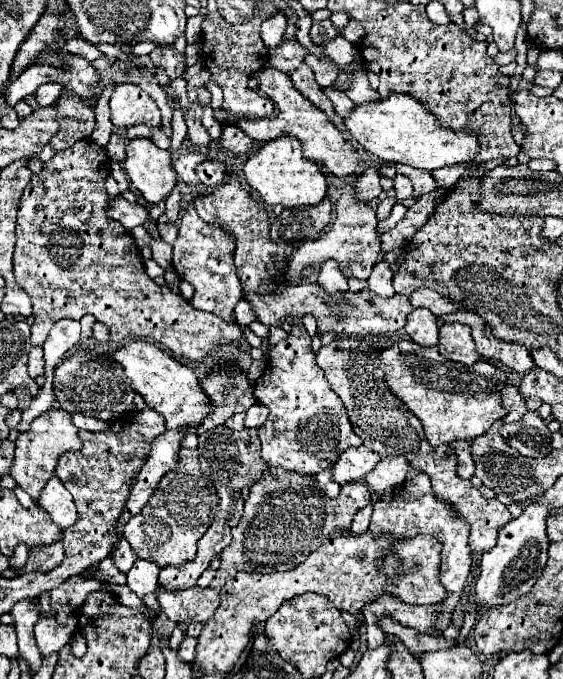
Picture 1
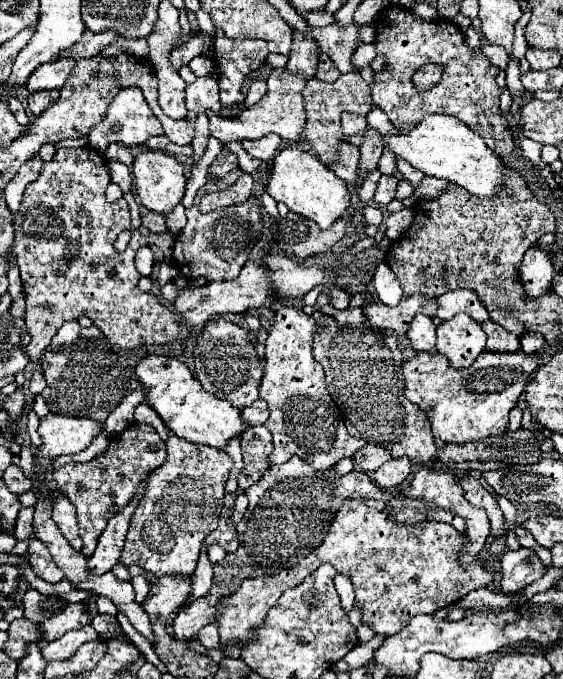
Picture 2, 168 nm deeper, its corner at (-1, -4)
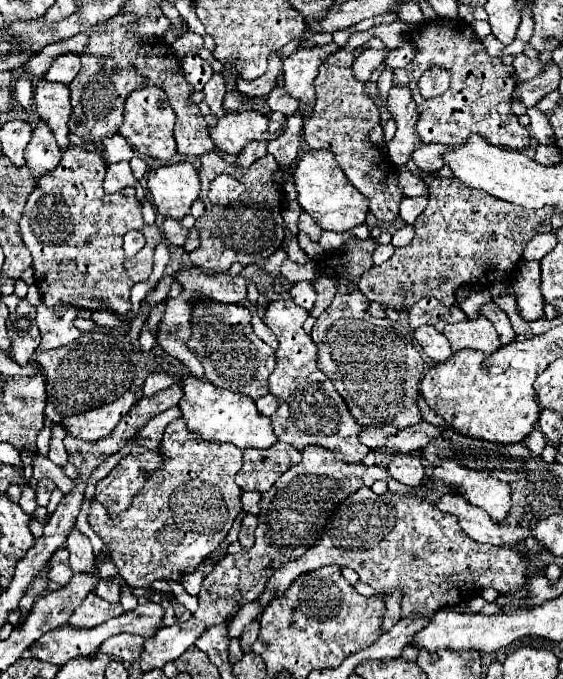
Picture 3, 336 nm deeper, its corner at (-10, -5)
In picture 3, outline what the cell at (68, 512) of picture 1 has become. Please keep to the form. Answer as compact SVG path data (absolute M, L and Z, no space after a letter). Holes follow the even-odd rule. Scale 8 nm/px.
M76 528L68 536L68 550L70 550L70 568L74 574L80 572L94 572L94 554L88 536L78 532Z

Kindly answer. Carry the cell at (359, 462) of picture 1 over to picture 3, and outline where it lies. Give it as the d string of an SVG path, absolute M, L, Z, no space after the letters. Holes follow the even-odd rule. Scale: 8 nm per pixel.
M418 422L410 428L404 428L396 436L392 436L386 442L386 450L388 450L386 454L394 456L394 454L408 454L408 452L422 450L428 442L436 440L440 434L442 434L440 426L434 426L428 422Z

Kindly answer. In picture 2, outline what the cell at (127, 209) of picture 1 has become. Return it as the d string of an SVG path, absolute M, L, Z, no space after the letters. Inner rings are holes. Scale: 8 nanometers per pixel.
M147 213L147 215L141 215L141 225L147 227L151 233L165 233L167 231L167 225L165 225L165 215L161 213Z

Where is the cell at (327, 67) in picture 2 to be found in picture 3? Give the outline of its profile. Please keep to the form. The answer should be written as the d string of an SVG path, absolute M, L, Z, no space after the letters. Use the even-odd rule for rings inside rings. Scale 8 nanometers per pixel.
M338 50L338 52L334 52L334 54L330 54L330 56L326 56L326 64L334 64L334 66L346 66L346 68L350 68L352 64L354 64L354 60L356 60L356 56L352 54L352 52L348 52L348 50Z

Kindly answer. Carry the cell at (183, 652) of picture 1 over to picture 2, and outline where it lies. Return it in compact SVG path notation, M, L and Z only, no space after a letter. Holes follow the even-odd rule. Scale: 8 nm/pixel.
M211 623L211 625L203 627L197 635L197 641L207 649L217 649L217 625Z

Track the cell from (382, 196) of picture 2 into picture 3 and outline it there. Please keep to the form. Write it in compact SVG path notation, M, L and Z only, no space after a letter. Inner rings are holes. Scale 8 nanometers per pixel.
M404 166L398 170L398 180L400 180L400 188L402 188L402 192L406 196L410 196L410 198L414 198L414 196L430 196L430 190L428 190L426 182L420 176L414 176Z

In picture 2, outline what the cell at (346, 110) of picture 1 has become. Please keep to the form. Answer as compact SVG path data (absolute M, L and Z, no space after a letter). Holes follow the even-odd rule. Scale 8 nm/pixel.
M343 113L343 119L341 119L341 129L343 129L343 135L345 135L345 137L355 135L355 133L361 133L365 127L367 127L367 121L365 121L365 117L363 117L363 115Z

